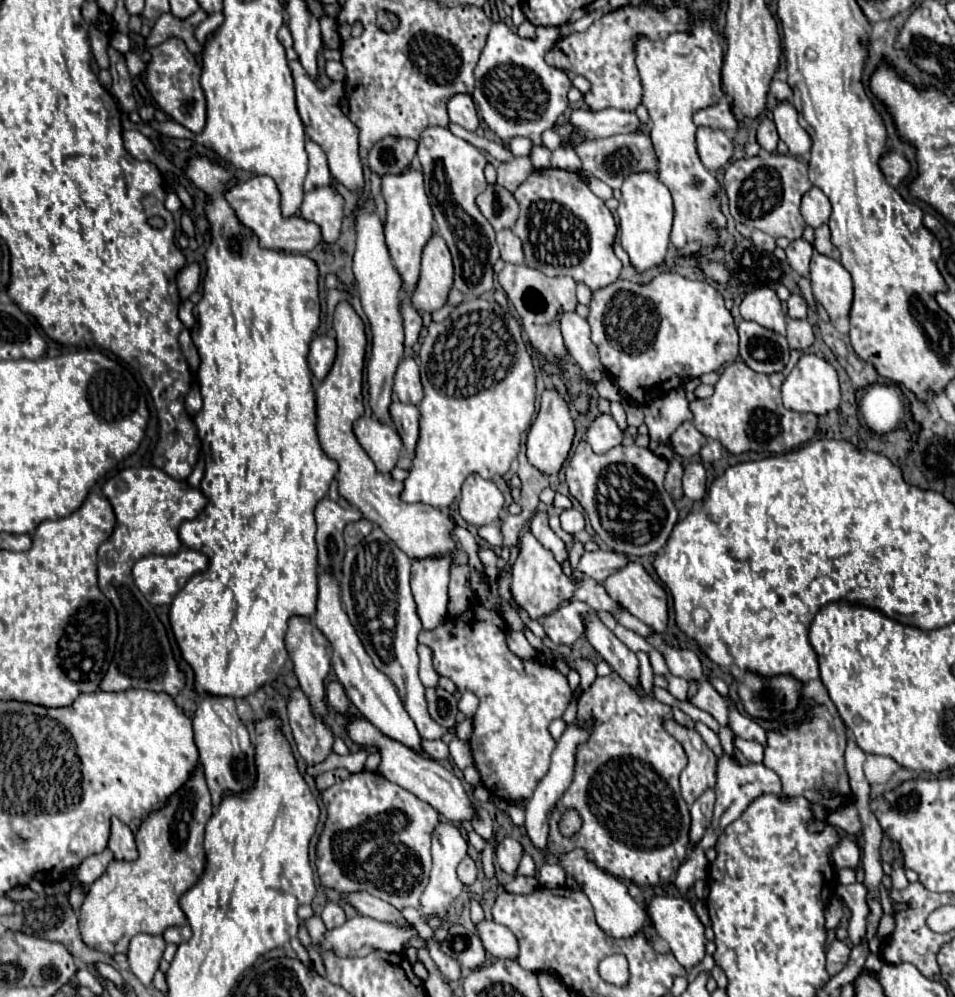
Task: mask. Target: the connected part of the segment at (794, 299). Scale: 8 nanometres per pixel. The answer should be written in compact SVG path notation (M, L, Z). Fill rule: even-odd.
M790 294L786 304L788 304L788 316L792 316L792 318L806 318L808 306L806 306L806 300L800 294Z

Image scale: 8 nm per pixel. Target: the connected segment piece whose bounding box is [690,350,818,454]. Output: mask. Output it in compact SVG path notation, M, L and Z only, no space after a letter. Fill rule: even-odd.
M791 350L790 354L788 363L778 374L758 374L750 370L744 362L734 362L726 366L714 386L714 394L706 400L690 402L694 426L704 436L718 440L732 454L782 454L808 442L816 432L818 416L786 410L780 400L780 386L801 355L798 350Z

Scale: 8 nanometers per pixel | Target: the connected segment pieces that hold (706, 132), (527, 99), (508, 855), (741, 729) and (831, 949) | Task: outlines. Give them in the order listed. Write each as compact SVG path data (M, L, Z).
M700 126L696 132L696 146L702 164L712 172L718 172L722 166L726 166L734 154L732 140L724 130L718 128Z
M504 22L490 28L486 46L474 70L476 90L472 94L488 128L508 142L514 136L530 138L540 144L540 134L564 114L568 108L568 90L572 80L566 72L544 62L544 54L560 38L556 26L536 26L536 38L520 38Z
M506 836L500 844L498 844L498 850L496 850L496 860L498 860L498 866L510 874L510 876L516 876L518 874L518 864L524 856L524 848L518 840Z
M730 710L730 726L740 738L756 740L762 746L766 744L766 734L764 734L762 726L756 720L750 720L746 714L742 714L738 710Z
M832 940L826 952L826 970L830 972L830 976L838 974L848 962L848 958L850 958L850 948L842 940Z

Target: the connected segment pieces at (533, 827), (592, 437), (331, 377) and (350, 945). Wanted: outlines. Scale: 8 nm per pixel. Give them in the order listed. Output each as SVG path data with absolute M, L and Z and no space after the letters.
M570 724L566 728L566 732L562 734L562 738L558 740L554 752L552 752L552 764L550 764L550 770L548 774L540 780L534 796L528 800L526 804L526 830L528 830L528 836L530 840L534 842L534 846L538 848L546 848L546 838L548 838L548 816L554 808L554 802L562 796L562 792L570 786L572 782L572 766L574 766L574 752L576 752L576 746L586 742L588 740L588 732L590 732L590 724L584 724L584 726L578 726L578 724Z
M600 414L588 428L586 438L596 454L604 454L610 448L622 444L622 430L610 414Z
M340 302L334 312L334 330L338 342L338 354L332 370L316 388L316 408L318 408L318 438L322 450L338 462L338 492L346 498L352 506L356 506L366 520L374 526L382 528L382 532L402 550L408 554L410 560L414 558L438 558L438 554L450 554L454 560L456 552L460 550L458 538L454 536L454 524L450 518L432 506L426 504L406 504L400 500L402 482L394 480L390 474L378 472L372 458L362 450L358 444L352 424L356 418L364 414L362 404L362 370L366 358L366 330L362 318L348 302Z
M358 914L350 920L346 920L342 926L338 926L334 930L328 930L324 948L334 950L338 956L366 956L374 950L402 952L404 944L414 936L418 936L418 930L408 920L404 924L400 924L400 922L382 922L382 920L374 920L374 918Z

